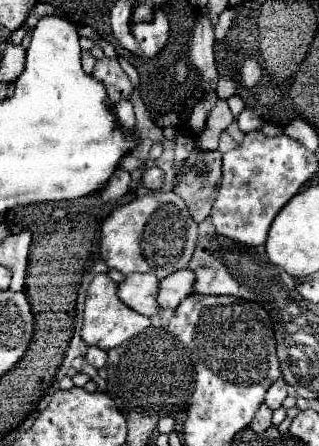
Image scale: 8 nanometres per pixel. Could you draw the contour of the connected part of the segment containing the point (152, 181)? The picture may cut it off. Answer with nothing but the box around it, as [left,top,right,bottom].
[142,166,164,190]

